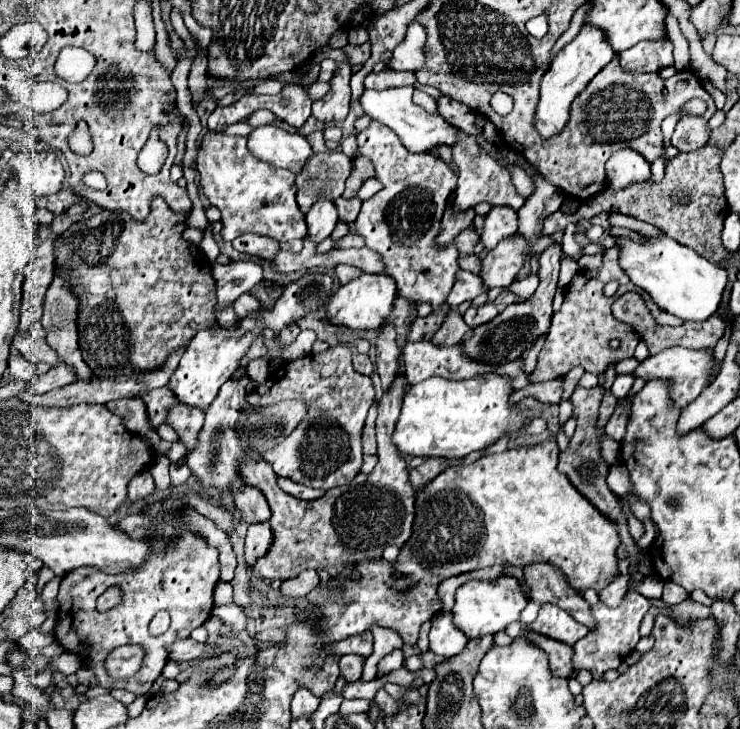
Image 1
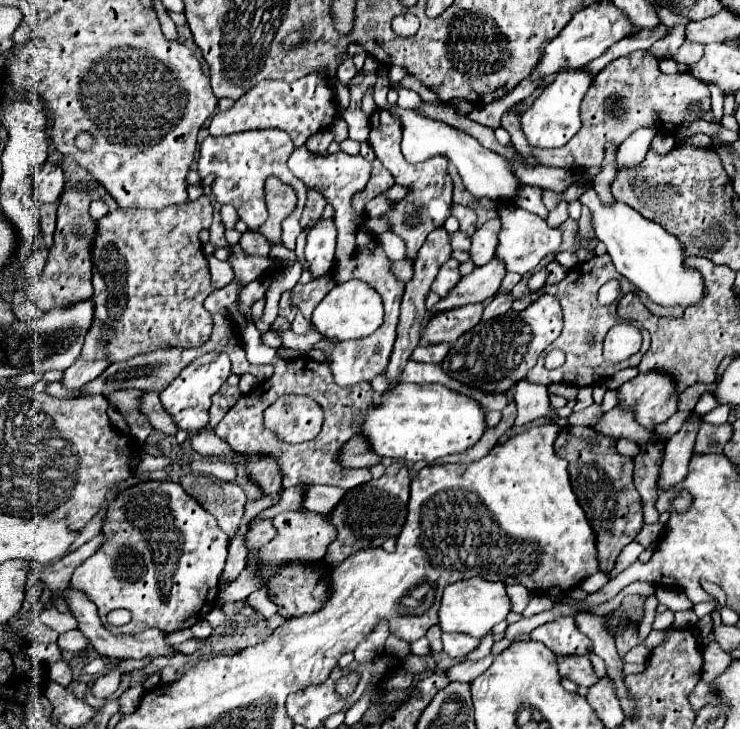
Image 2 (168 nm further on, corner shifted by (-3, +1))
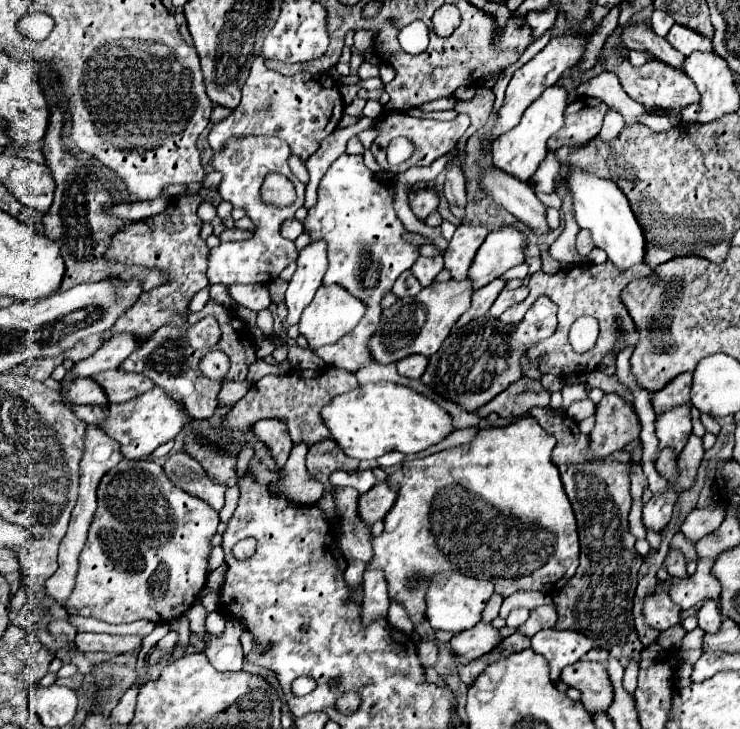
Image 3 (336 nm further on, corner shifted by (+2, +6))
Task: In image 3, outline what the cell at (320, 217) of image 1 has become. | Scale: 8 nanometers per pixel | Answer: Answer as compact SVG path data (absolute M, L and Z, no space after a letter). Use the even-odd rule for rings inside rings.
M312 241L308 243L298 257L298 269L288 283L286 307L288 307L288 325L298 323L304 307L314 299L314 293L322 285L322 277L328 269L326 243Z

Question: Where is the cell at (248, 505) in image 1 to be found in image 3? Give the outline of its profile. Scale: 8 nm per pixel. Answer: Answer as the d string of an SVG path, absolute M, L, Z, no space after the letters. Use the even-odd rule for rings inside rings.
M262 419L252 427L252 433L268 447L276 465L286 463L292 449L292 441L288 439L288 429L284 427L284 423L280 423L278 419Z

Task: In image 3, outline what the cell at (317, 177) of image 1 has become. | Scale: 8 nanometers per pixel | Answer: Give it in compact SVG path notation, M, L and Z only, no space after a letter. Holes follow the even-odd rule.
M291 218L284 222L280 233L282 233L286 239L292 239L292 241L294 241L302 231L304 231L304 225L302 225L302 222L298 221L298 219Z

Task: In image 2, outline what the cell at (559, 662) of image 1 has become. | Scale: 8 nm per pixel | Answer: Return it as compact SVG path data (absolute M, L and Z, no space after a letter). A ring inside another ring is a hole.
M565 656L559 658L559 674L577 686L593 686L597 684L597 674L593 672L593 666L587 656Z

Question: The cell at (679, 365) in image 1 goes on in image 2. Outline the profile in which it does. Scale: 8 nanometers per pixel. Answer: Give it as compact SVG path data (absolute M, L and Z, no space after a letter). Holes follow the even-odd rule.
M657 370L637 374L617 390L617 396L617 406L631 410L635 414L635 422L649 432L653 432L657 424L665 422L677 412L677 392L673 378Z

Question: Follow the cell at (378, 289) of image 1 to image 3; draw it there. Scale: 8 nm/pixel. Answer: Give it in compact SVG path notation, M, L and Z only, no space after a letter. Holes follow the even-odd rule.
M322 285L316 291L312 303L304 309L298 327L300 327L300 333L306 337L308 345L312 349L318 349L322 345L332 345L340 337L344 337L346 333L350 333L352 327L356 327L360 323L360 319L364 317L366 309L368 309L366 303L360 301L360 299L356 299L354 295L350 295L344 287L340 287L340 285L330 285L330 287Z

